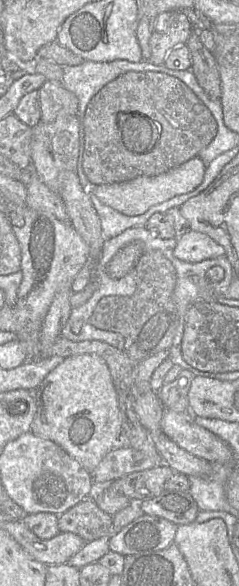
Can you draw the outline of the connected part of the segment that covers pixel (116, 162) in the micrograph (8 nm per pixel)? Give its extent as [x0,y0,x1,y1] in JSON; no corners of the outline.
[83,71,217,186]

